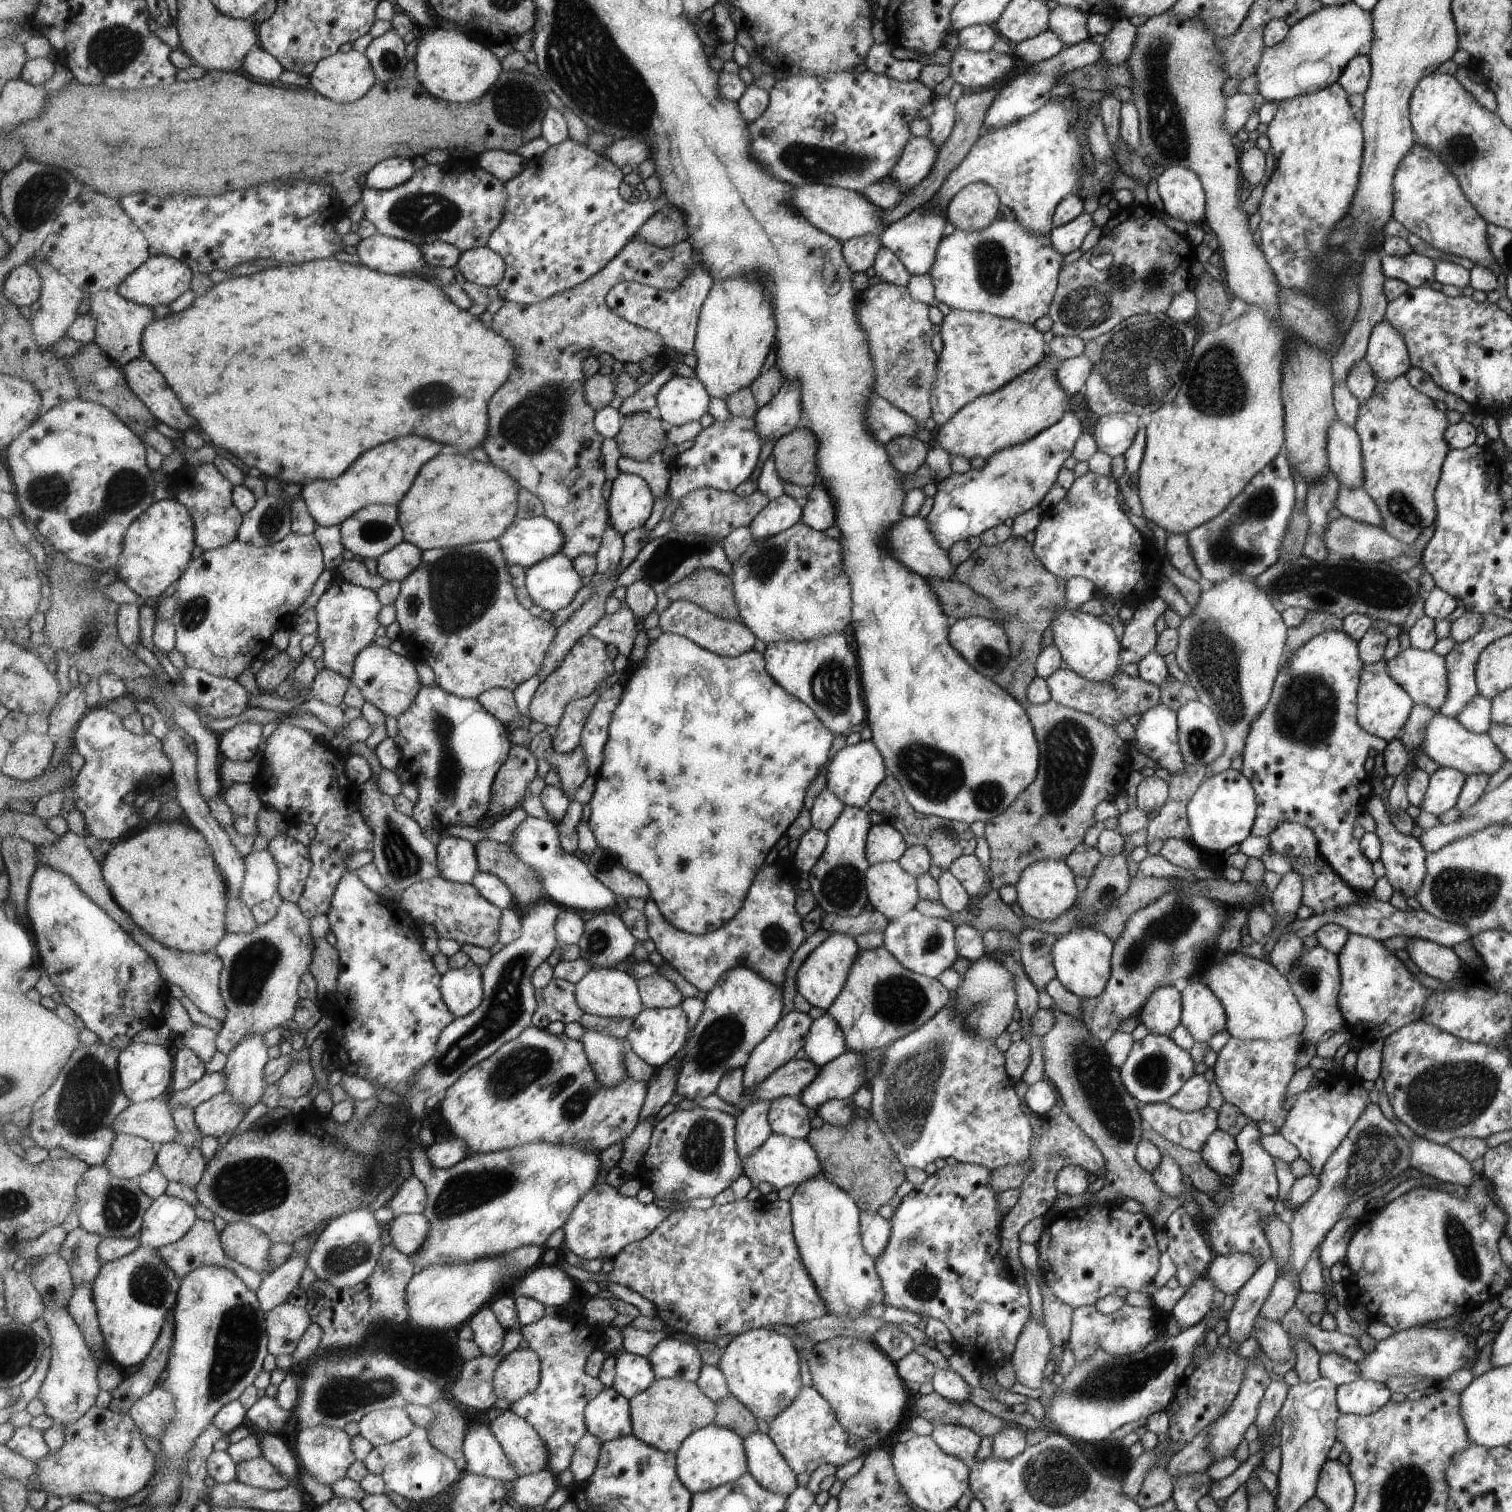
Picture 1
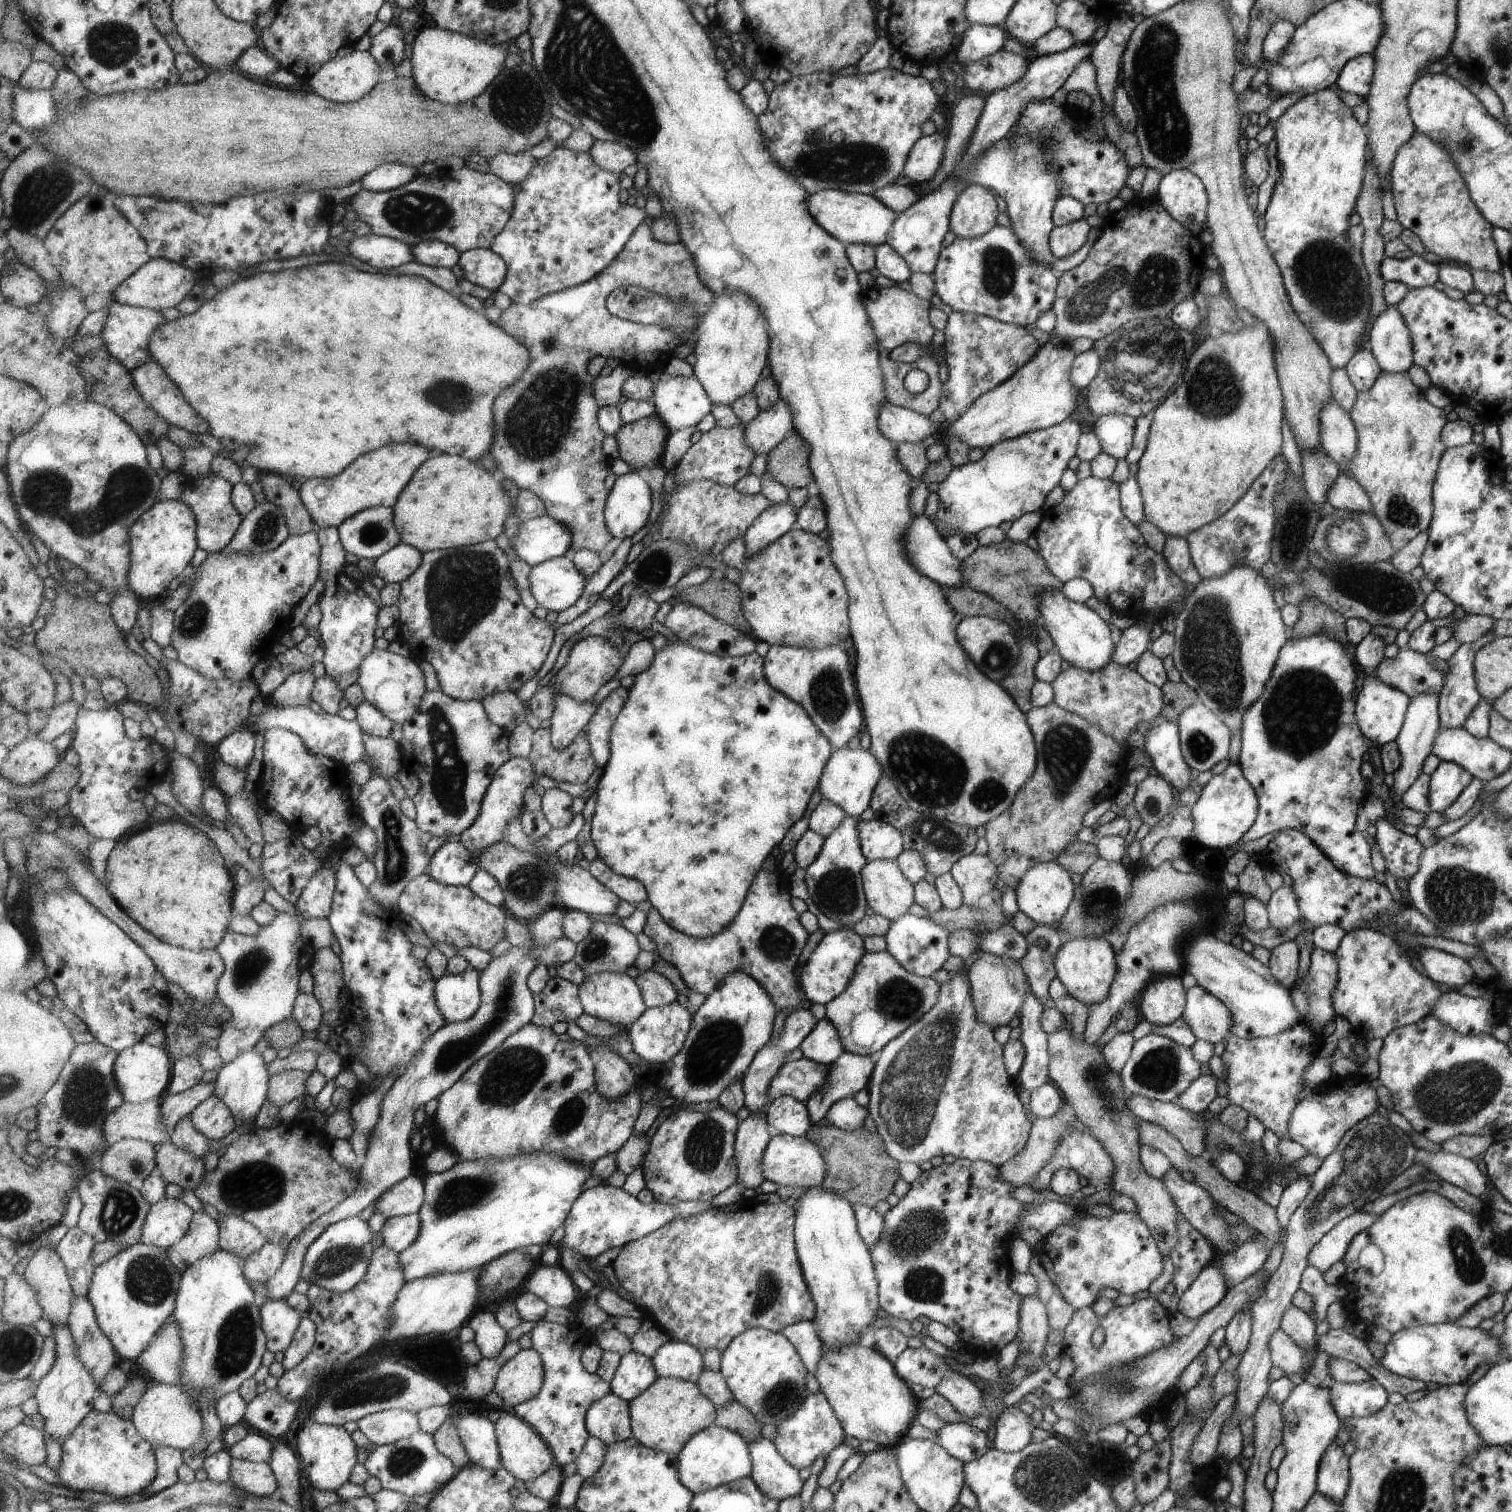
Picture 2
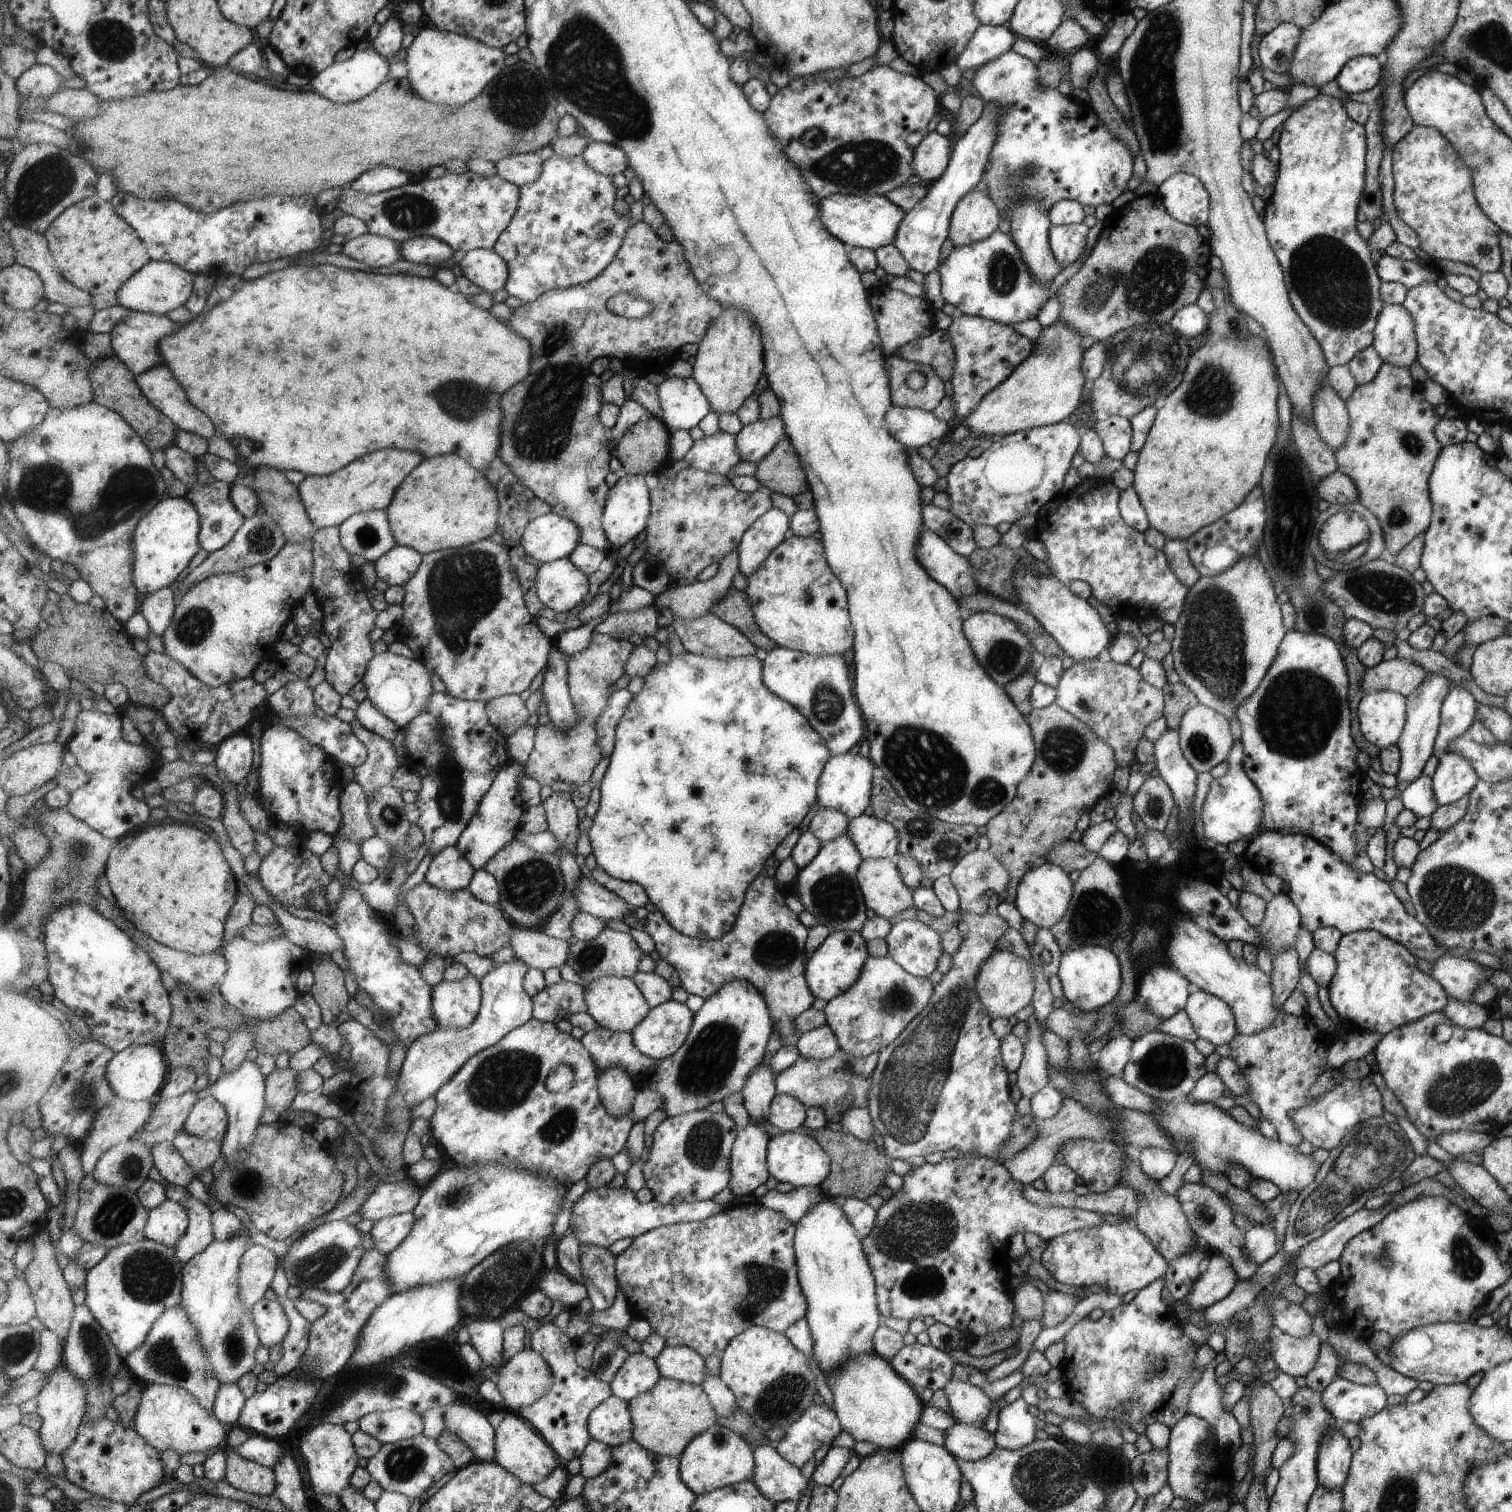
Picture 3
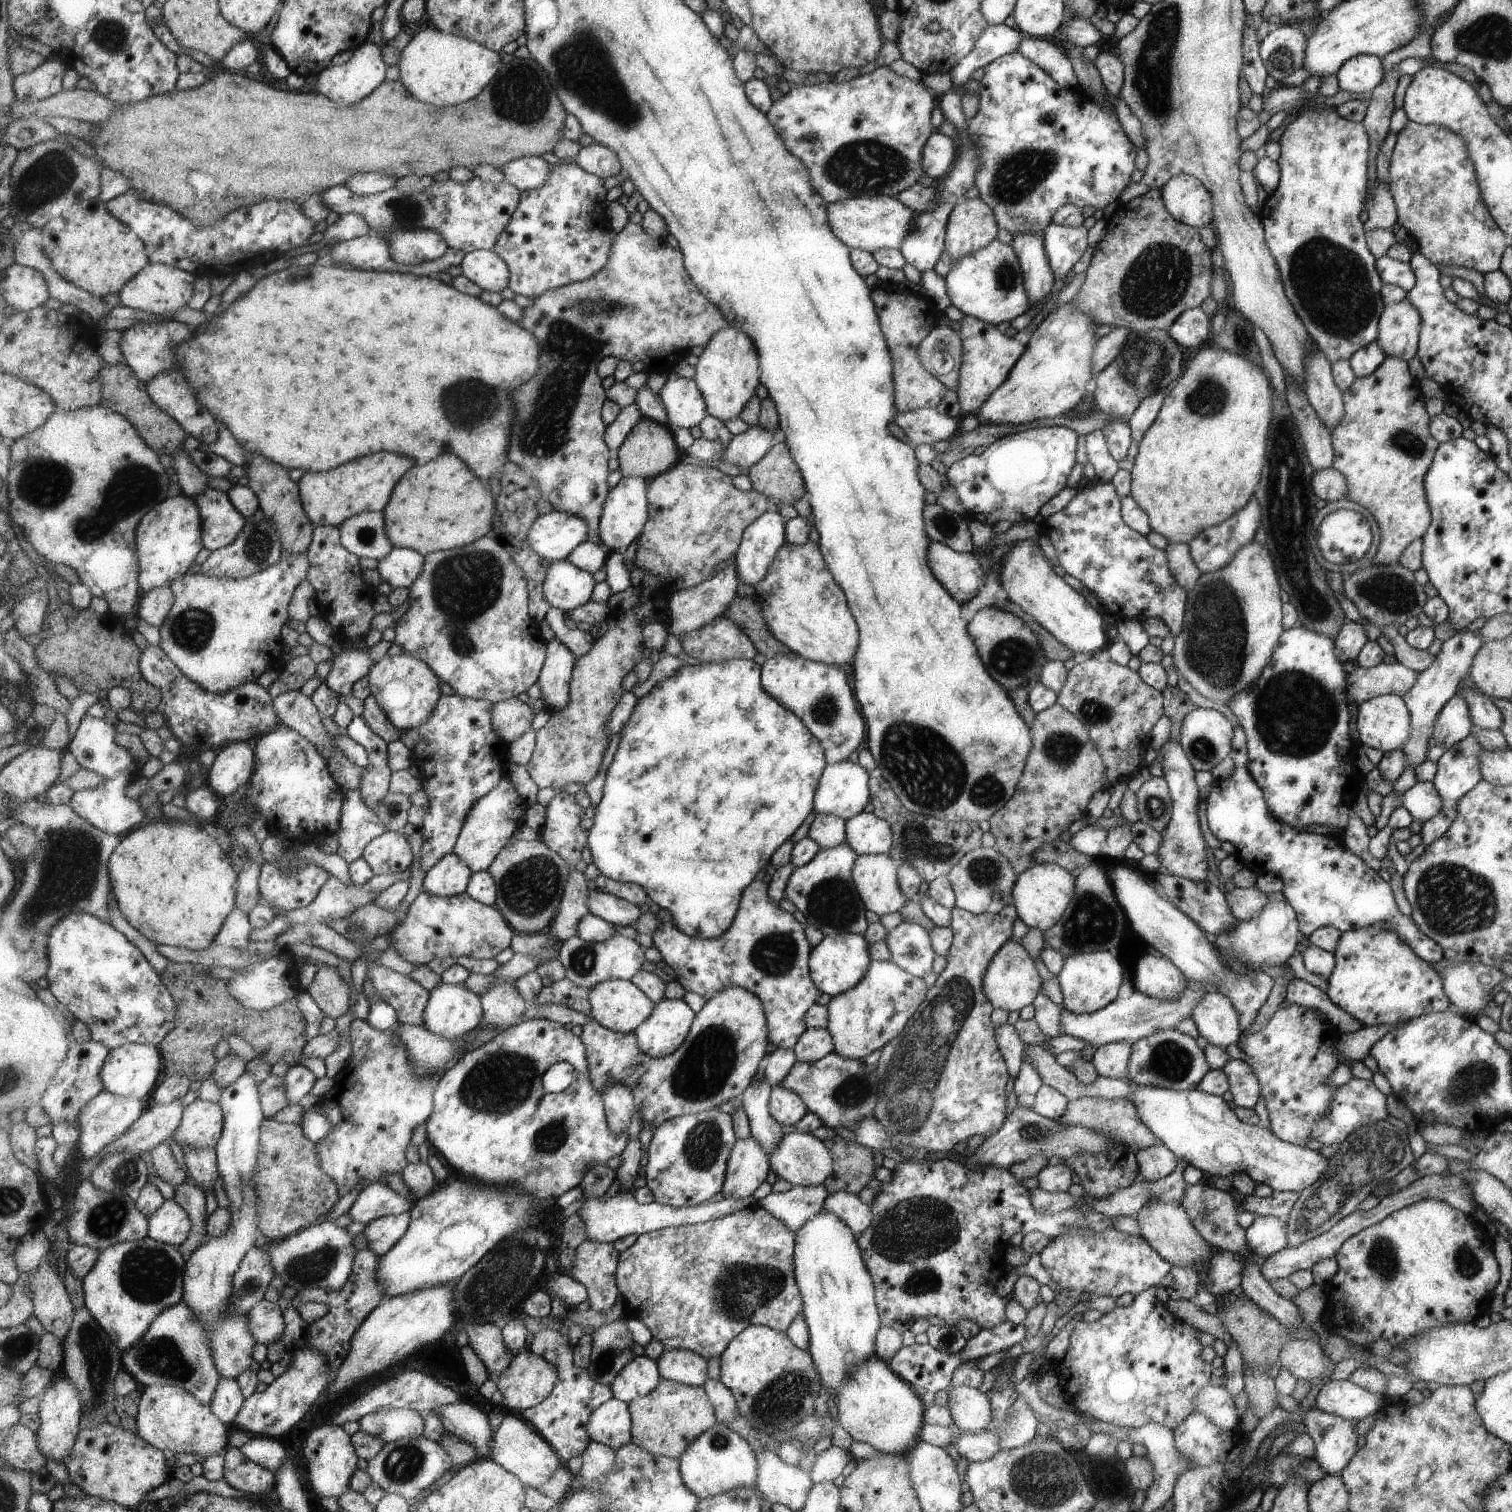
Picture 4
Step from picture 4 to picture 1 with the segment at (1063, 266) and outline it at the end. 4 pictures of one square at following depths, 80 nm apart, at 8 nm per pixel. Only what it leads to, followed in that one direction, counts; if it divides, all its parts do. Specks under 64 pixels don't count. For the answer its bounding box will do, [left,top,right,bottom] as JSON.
[1048,212,1092,256]

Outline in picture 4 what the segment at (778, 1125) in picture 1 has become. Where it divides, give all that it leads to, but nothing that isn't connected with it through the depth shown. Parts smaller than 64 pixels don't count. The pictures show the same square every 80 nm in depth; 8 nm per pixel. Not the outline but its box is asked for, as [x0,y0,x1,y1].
[770,1085,808,1127]

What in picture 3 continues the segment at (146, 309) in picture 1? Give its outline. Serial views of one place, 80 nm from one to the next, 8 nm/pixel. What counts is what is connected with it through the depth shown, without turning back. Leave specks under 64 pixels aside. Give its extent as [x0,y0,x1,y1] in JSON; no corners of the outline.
[112,311,183,376]

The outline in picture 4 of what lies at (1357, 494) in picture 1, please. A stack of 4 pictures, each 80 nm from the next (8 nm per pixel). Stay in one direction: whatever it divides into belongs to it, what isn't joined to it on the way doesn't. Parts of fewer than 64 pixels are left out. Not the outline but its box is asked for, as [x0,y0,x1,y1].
[1310,467,1348,502]

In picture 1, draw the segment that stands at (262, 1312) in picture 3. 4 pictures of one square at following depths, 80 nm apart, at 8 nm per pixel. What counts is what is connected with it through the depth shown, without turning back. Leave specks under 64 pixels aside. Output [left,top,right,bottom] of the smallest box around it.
[267,1302,312,1356]

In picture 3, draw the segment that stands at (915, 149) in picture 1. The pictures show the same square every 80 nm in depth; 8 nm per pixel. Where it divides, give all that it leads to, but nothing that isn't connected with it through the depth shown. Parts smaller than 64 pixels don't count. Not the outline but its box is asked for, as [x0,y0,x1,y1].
[912,131,950,180]

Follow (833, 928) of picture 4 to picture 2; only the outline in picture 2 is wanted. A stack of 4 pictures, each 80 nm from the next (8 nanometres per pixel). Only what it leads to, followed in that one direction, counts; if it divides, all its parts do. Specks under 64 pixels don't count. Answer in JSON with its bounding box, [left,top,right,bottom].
[804,815,867,927]

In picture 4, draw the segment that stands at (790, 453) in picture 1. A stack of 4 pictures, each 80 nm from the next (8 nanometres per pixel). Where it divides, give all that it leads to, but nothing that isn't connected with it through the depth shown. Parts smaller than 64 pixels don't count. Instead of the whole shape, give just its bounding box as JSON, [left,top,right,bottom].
[748,439,806,505]

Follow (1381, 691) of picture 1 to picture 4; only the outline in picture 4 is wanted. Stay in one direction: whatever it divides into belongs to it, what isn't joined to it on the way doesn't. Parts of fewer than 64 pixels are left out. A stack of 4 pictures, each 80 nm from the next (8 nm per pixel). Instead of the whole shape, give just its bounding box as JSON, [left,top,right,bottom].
[1356,695,1410,752]

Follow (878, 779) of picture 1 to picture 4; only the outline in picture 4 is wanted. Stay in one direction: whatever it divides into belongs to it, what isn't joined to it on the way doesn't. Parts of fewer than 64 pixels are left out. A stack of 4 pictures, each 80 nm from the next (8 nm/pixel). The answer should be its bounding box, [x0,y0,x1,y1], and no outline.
[815,760,869,818]

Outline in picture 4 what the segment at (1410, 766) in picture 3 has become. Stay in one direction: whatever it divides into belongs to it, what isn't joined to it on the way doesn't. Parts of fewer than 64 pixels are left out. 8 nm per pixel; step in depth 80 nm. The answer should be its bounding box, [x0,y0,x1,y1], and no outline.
[1399,631,1485,766]

